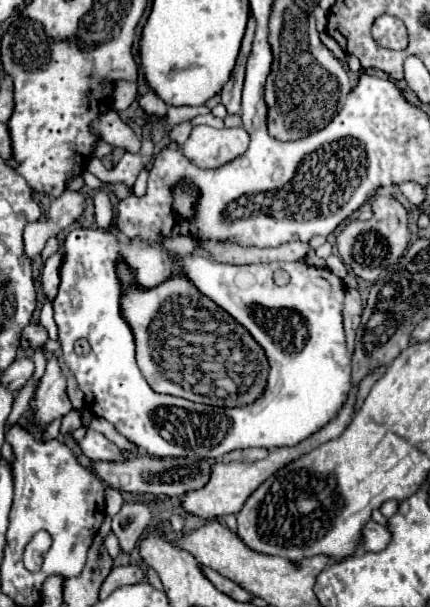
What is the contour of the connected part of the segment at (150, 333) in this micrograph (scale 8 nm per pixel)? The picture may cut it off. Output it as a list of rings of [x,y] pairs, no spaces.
[[[126,261],[116,263],[116,273],[122,283],[120,311],[134,335],[136,361],[144,379],[156,393],[168,393],[168,395],[190,399],[194,403],[218,405],[218,407],[248,405],[250,401],[260,397],[268,373],[268,361],[266,355],[262,353],[262,347],[222,307],[218,307],[214,301],[202,295],[182,271],[174,269],[168,279],[164,279],[160,285],[152,289],[138,285]]]

